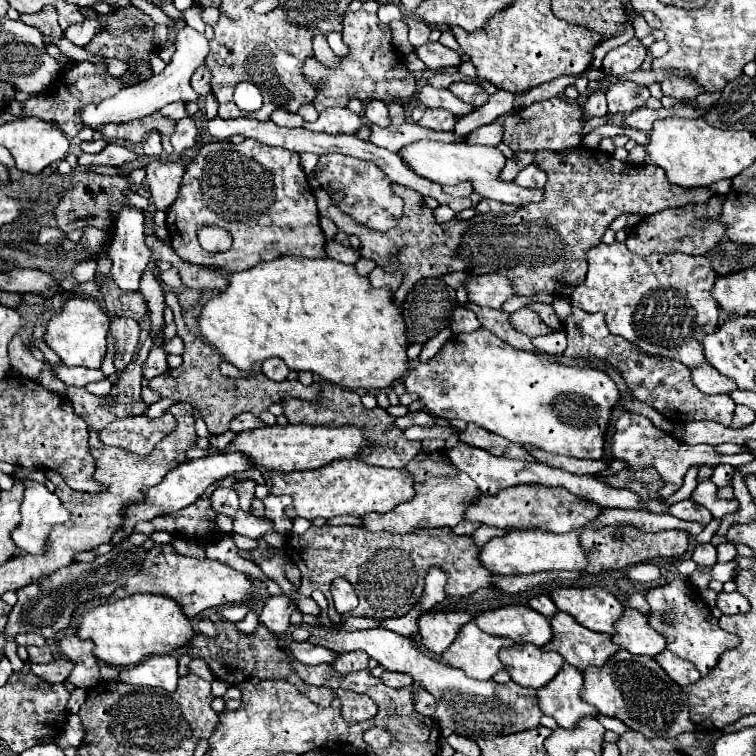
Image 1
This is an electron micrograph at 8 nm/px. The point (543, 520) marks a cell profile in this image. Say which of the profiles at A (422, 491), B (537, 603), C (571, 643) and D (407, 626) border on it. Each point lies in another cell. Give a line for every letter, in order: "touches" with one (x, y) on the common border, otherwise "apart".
A: touches (469, 504)
B: apart
C: apart
D: apart

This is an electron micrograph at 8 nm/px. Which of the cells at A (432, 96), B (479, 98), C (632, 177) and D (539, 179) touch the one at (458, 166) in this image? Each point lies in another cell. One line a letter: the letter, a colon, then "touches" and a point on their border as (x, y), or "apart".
A: apart
B: apart
C: touches (533, 202)
D: touches (526, 187)

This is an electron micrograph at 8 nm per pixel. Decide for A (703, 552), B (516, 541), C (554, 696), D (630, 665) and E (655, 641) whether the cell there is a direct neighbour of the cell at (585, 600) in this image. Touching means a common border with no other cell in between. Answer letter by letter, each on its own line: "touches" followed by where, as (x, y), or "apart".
A: apart
B: apart
C: apart
D: apart
E: touches (617, 620)

